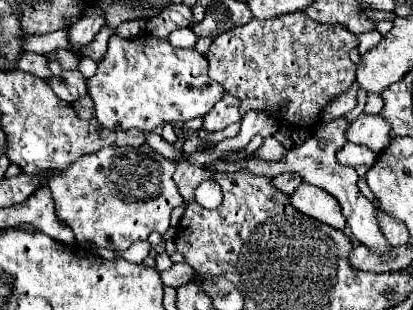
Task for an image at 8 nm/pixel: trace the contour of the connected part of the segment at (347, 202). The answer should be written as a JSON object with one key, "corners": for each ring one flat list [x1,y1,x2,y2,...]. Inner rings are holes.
{"corners":[[337,118,329,124,321,124,317,128,317,132,307,138,301,146,289,150,281,160,263,160,255,154,245,154,243,150,233,150,233,152,225,152,221,156,221,160,225,162,241,162,245,166,247,172,255,174,255,176,267,176,267,178,275,178,279,174,297,174,301,178,301,182,305,184,313,184,317,188,323,188,325,192,329,192,331,196,335,196,335,200,339,202,341,206,341,212,347,220,347,226,351,228,351,234,359,240,359,244,363,244,367,250,371,250,373,254,387,254,391,250,387,238,383,236,381,228,379,228,379,222,377,222,377,210,375,206,359,192,357,188,357,172,349,166,341,166,337,164,337,150,347,142,345,136,343,136,343,130,347,130,347,120,345,118]]}

